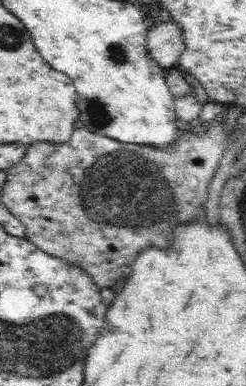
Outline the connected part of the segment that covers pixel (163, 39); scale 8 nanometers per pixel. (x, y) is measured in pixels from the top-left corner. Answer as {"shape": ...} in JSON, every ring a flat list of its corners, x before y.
{"shape":[[174,21,160,22,148,28,146,47,149,55,163,69,176,67,185,51,185,34]]}

